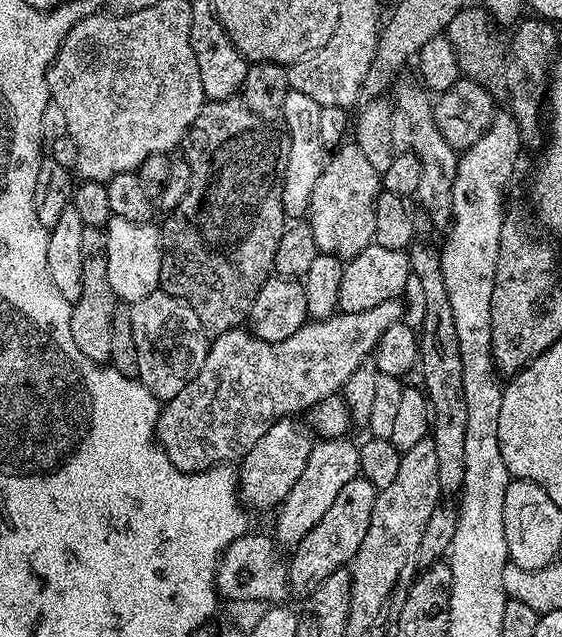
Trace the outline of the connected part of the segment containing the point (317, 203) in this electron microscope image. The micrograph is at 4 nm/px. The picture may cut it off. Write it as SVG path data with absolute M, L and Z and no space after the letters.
M344 144L325 161L322 176L318 176L318 184L314 184L314 196L308 205L306 221L314 232L314 244L322 254L332 254L341 260L358 256L368 246L375 243L374 236L374 204L382 189L382 175L366 160L362 148L355 144Z

